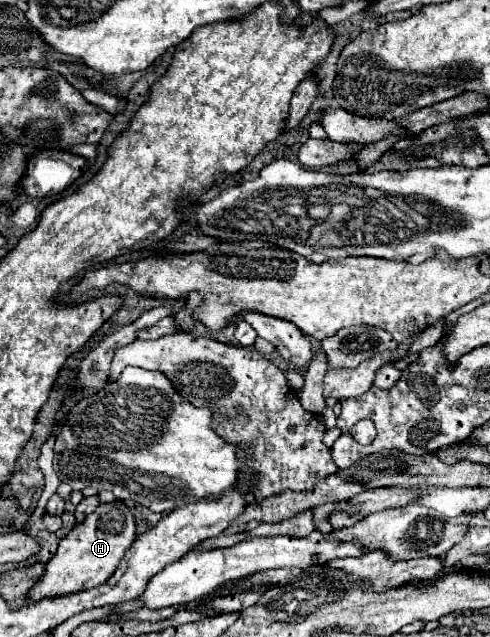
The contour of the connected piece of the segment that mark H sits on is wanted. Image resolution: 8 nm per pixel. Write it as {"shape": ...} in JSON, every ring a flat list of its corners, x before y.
{"shape":[[114,500,114,502,100,504,92,514,88,514,82,522,78,522,60,540,56,556,46,564,46,574,28,592,28,598,38,600,44,596,62,596,68,592,78,592,102,584,112,576,124,552,132,546,132,540,136,540,136,522,126,502]]}

